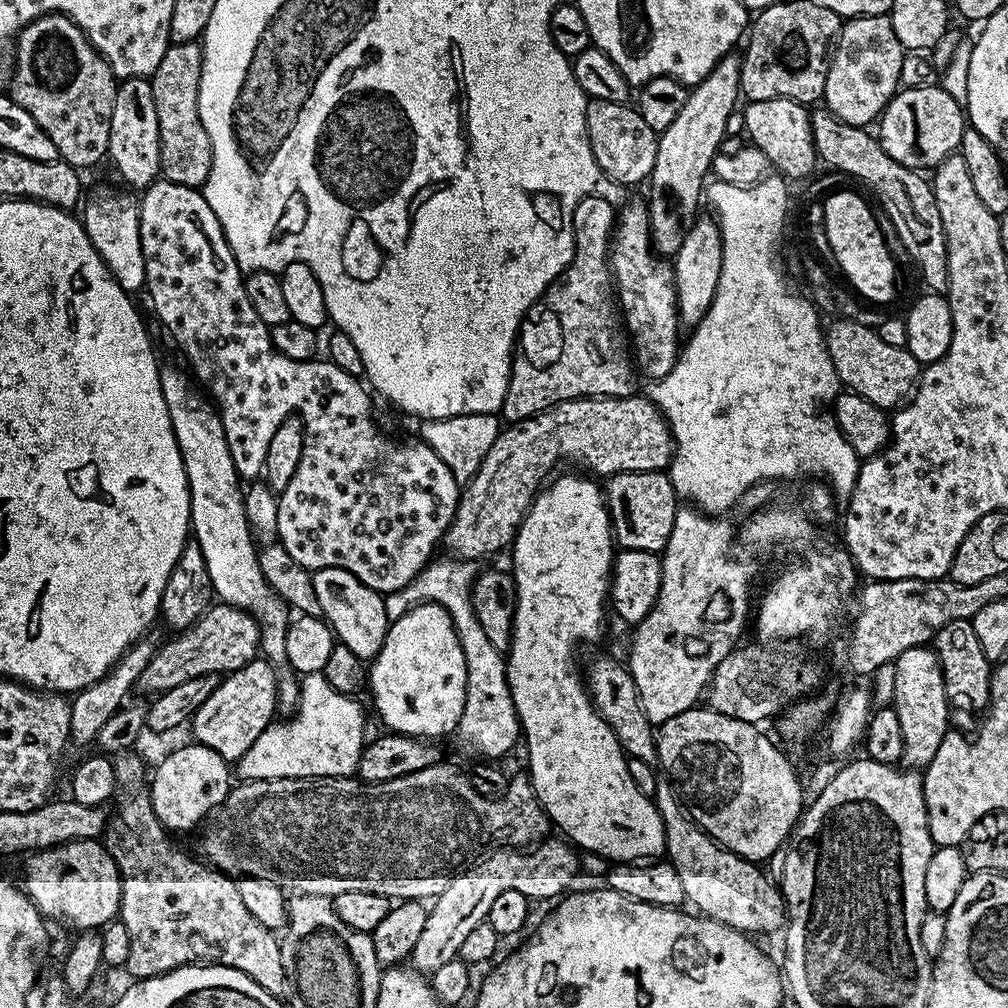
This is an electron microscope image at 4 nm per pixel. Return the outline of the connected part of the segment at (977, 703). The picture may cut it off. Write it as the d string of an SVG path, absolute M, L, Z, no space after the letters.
M959 620L950 622L950 626L942 626L934 641L934 651L942 666L951 727L965 734L975 733L988 711L993 665L983 653L972 622Z

